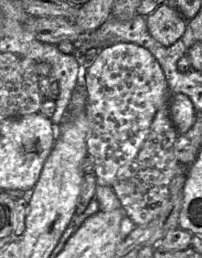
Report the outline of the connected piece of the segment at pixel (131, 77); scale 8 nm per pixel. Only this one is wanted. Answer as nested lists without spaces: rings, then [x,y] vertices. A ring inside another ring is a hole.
[[[120,42],[103,48],[95,61],[87,69],[83,69],[82,81],[87,89],[88,154],[94,159],[97,183],[111,186],[119,168],[138,154],[157,111],[165,104],[169,104],[172,94],[165,74],[155,57],[146,48],[129,42]]]

